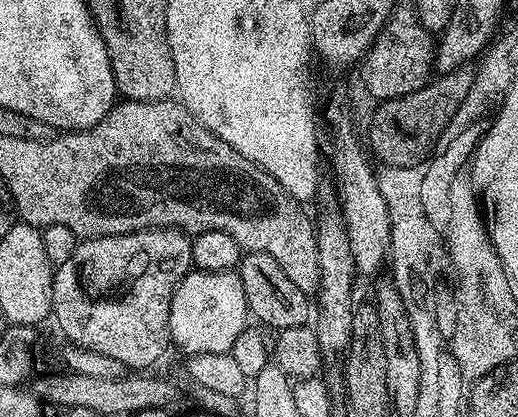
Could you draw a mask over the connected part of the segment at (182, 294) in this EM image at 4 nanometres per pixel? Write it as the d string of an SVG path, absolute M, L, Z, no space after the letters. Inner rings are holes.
M193 270L182 277L180 285L174 290L170 302L168 335L171 343L184 351L185 357L231 352L238 334L242 334L249 324L246 290L242 290L242 282L235 271Z

